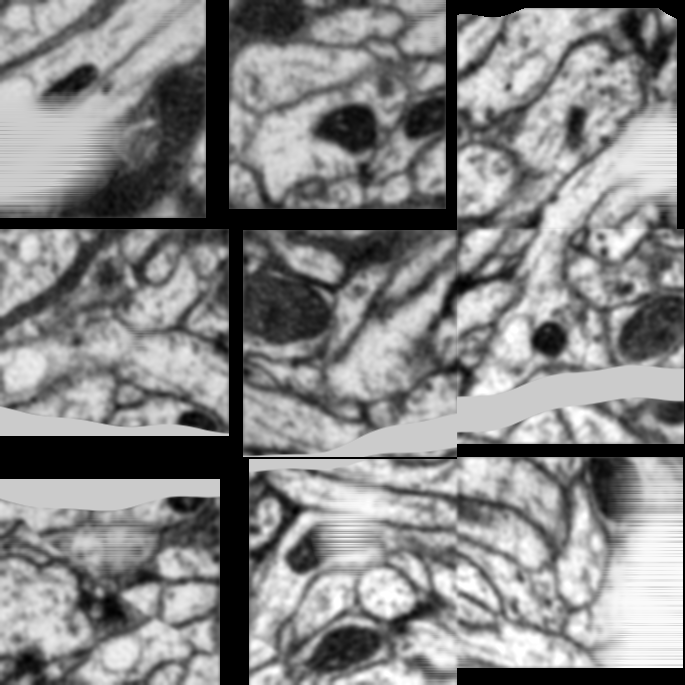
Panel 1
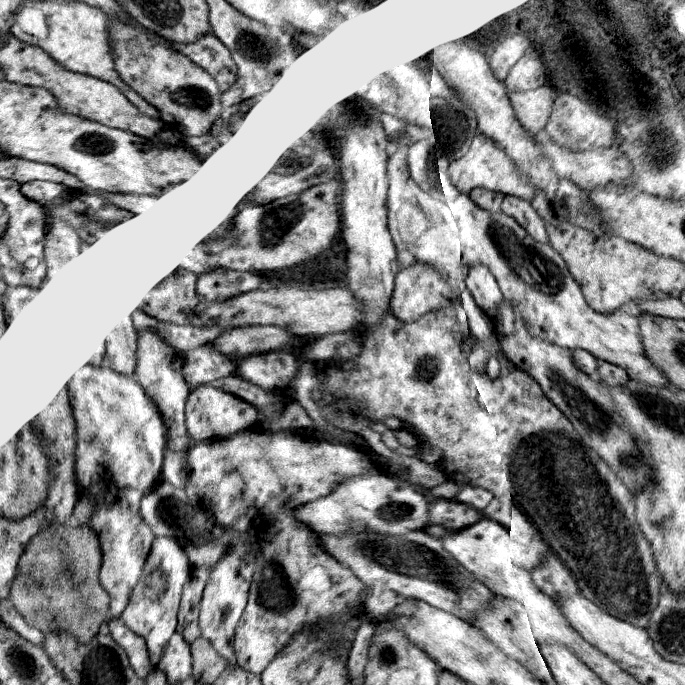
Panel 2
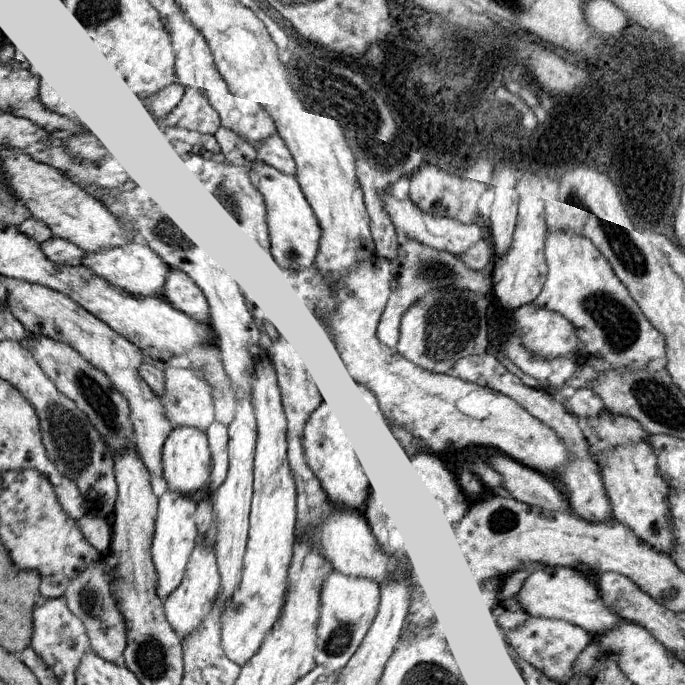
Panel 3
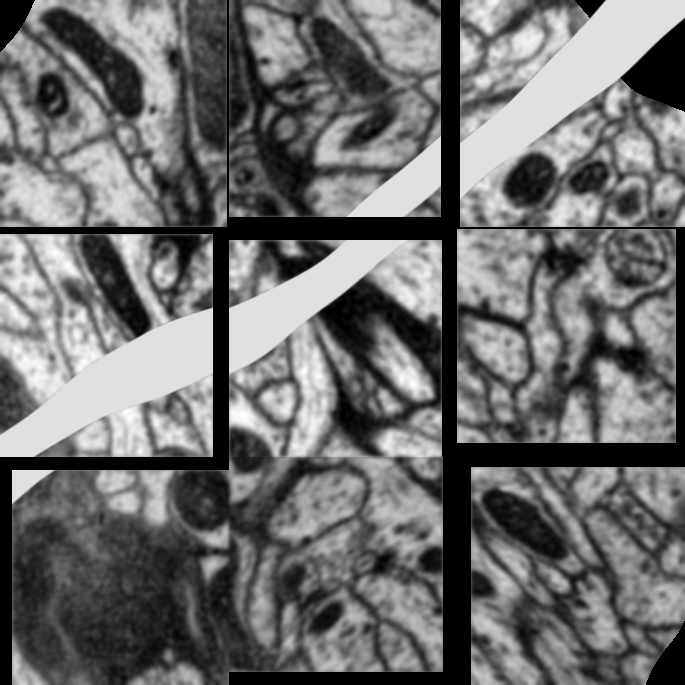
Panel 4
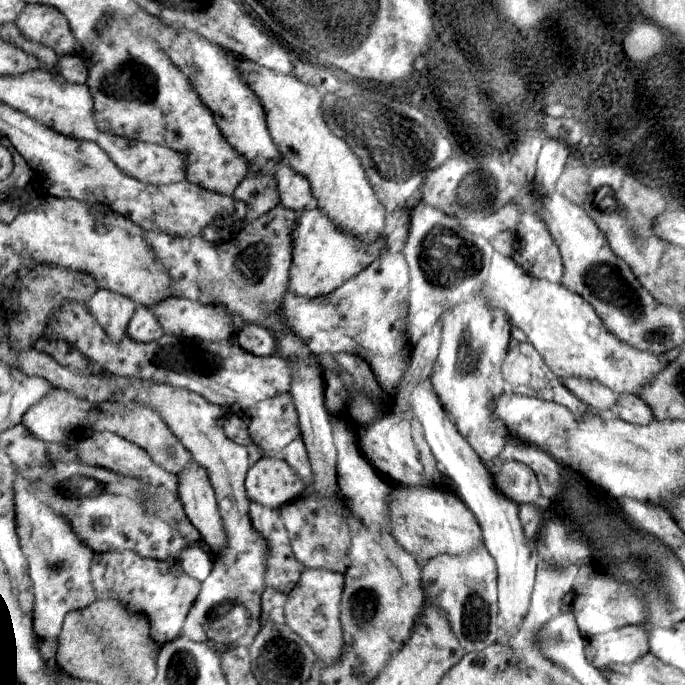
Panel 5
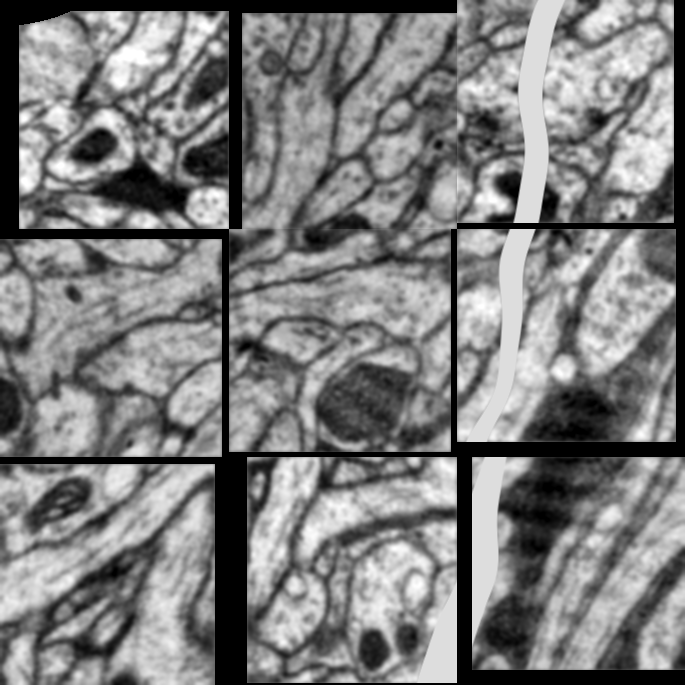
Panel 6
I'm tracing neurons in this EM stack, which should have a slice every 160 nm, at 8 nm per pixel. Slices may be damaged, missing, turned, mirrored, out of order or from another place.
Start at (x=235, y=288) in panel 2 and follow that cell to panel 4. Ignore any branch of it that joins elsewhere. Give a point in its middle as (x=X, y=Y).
(x=428, y=468)

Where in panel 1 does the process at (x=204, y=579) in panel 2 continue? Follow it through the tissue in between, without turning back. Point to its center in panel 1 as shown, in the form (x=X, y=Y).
(x=525, y=653)

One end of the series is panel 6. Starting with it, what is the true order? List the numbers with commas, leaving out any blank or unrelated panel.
6, 1, 3, 5, 4, 2

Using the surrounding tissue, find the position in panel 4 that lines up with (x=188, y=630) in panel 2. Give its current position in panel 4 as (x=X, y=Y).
(x=638, y=197)

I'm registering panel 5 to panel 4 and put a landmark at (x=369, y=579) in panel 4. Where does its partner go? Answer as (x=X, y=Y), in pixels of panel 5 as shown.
(x=215, y=216)

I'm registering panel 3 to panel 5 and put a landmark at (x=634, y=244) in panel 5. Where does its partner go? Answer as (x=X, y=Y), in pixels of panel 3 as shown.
(x=627, y=261)

